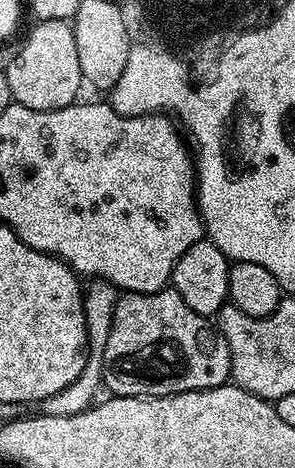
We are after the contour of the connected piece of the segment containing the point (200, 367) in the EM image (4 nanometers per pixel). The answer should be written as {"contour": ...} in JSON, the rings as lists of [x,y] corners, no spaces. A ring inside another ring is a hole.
{"contour":[[[170,287],[158,293],[127,293],[113,311],[113,327],[103,352],[103,385],[117,397],[168,397],[174,393],[212,389],[228,384],[231,356],[225,339],[208,318],[197,315]]]}

